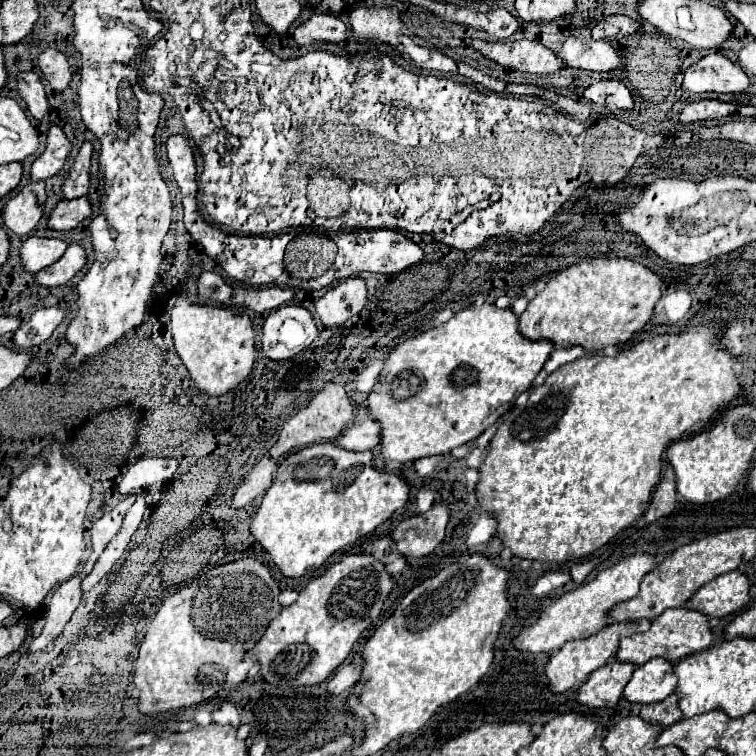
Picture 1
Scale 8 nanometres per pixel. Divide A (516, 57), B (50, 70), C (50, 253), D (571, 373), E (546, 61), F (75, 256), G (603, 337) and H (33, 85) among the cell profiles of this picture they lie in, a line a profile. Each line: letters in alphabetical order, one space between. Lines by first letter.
A E
B
C
D
F
G
H

